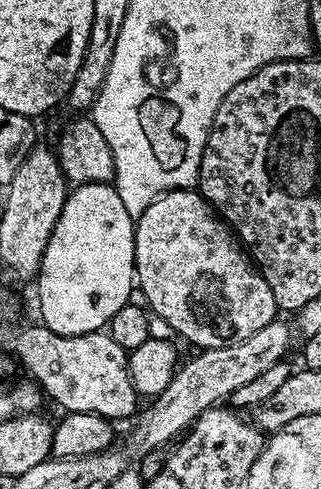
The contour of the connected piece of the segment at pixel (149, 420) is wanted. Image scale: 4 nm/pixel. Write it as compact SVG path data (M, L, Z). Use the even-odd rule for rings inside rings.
M274 319L237 345L201 349L187 363L185 361L174 373L172 382L168 382L166 389L147 403L150 405L147 406L146 413L144 408L137 417L138 425L135 426L134 437L130 440L130 448L135 452L135 457L140 458L161 449L161 444L169 445L175 438L181 437L200 414L229 401L230 396L240 390L240 386L253 382L257 375L264 374L269 367L281 363L286 358L285 354L292 340L290 330L282 320Z

